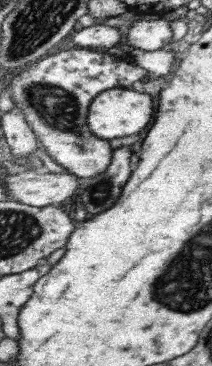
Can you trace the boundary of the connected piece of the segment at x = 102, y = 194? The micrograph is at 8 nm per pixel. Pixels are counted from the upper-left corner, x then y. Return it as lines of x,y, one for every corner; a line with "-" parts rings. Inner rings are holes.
129,145
114,150
112,163
106,172
85,179
81,203
93,216
110,209
121,198
124,186
133,172
132,149

